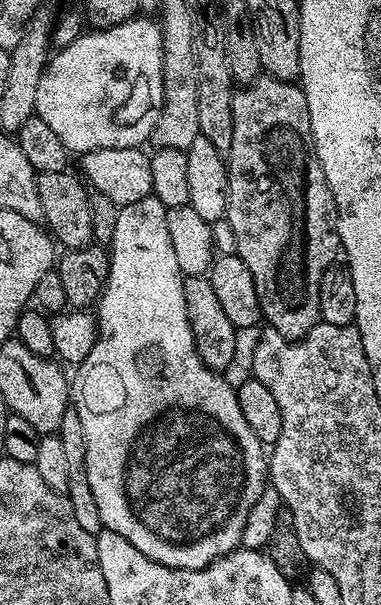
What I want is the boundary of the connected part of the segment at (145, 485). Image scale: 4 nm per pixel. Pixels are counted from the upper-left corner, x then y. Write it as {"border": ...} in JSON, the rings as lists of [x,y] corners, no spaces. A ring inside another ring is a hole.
{"border":[[[151,196],[129,206],[120,207],[118,224],[114,224],[114,236],[110,243],[108,284],[101,292],[100,301],[94,310],[98,323],[96,343],[94,348],[90,348],[90,356],[86,356],[86,360],[82,360],[75,367],[76,375],[71,375],[70,402],[76,407],[78,420],[82,420],[82,432],[86,436],[86,480],[90,484],[90,492],[94,492],[94,504],[98,504],[101,527],[110,532],[118,532],[122,540],[130,540],[130,544],[134,544],[134,548],[138,548],[142,556],[158,564],[166,564],[170,568],[197,570],[240,546],[242,528],[246,528],[246,516],[250,516],[250,508],[254,508],[258,496],[262,496],[269,481],[268,458],[266,446],[258,440],[258,436],[242,416],[236,395],[237,387],[228,383],[223,373],[210,369],[202,360],[202,356],[198,356],[194,332],[190,332],[190,316],[186,312],[186,276],[178,268],[178,259],[174,257],[174,244],[170,244],[168,212],[169,209],[162,204],[162,200]]]}

